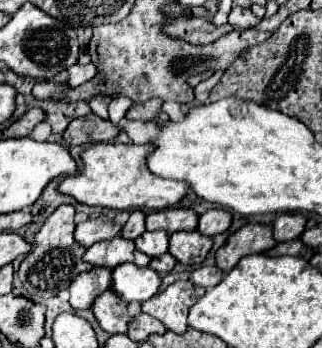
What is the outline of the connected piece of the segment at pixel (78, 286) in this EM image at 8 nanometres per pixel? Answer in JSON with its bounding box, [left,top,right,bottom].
[68,268,112,310]

